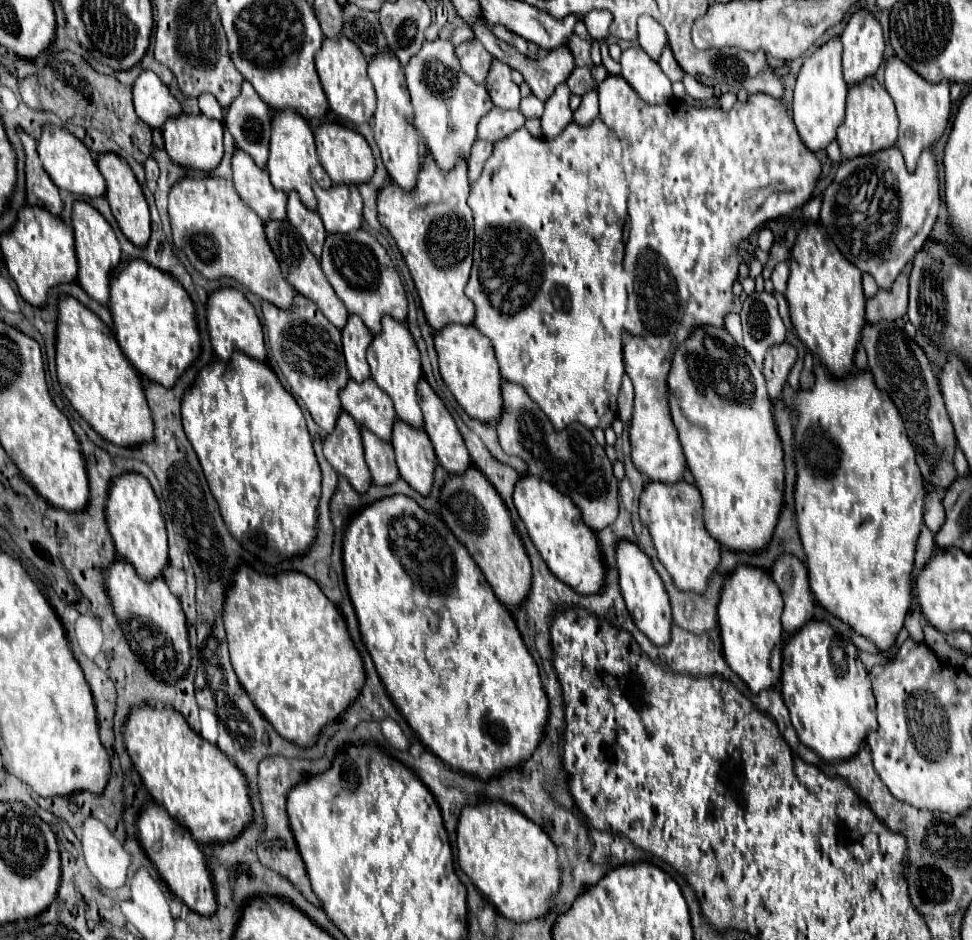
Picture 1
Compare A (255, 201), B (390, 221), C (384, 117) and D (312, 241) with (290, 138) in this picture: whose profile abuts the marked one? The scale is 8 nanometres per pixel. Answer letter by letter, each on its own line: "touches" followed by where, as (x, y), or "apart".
A: touches (272, 183)
B: apart
C: apart
D: touches (301, 200)

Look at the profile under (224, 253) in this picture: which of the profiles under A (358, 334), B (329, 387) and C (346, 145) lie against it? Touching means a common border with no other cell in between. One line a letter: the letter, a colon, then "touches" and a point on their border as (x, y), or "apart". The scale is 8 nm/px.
A: apart
B: touches (279, 306)
C: apart

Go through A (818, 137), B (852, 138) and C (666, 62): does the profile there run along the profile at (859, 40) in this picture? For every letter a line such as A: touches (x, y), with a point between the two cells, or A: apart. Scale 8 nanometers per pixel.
A: touches (841, 62)
B: touches (861, 80)
C: apart

